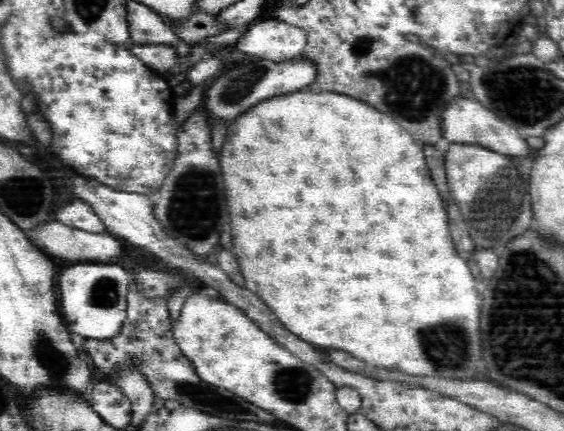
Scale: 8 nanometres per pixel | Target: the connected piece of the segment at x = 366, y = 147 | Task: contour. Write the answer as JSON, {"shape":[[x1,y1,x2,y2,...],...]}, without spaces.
{"shape":[[294,91,268,99,268,103,262,103,256,109,248,109,232,123,226,135,226,143,220,149,220,167,228,191,226,199,232,217,232,233,238,233,232,253,240,263,246,287,254,291,286,325,286,329,296,333,300,339,320,345,319,348,323,350,338,347,350,351,372,368,393,368,410,375,474,380,482,361,482,351,478,343,480,288,475,278,470,275,466,262,454,253,454,245,448,239,446,211,430,179,430,171,424,161,425,155,422,155,423,148,412,139,408,131,398,127,392,117,382,115,368,105,360,99,337,91]]}

